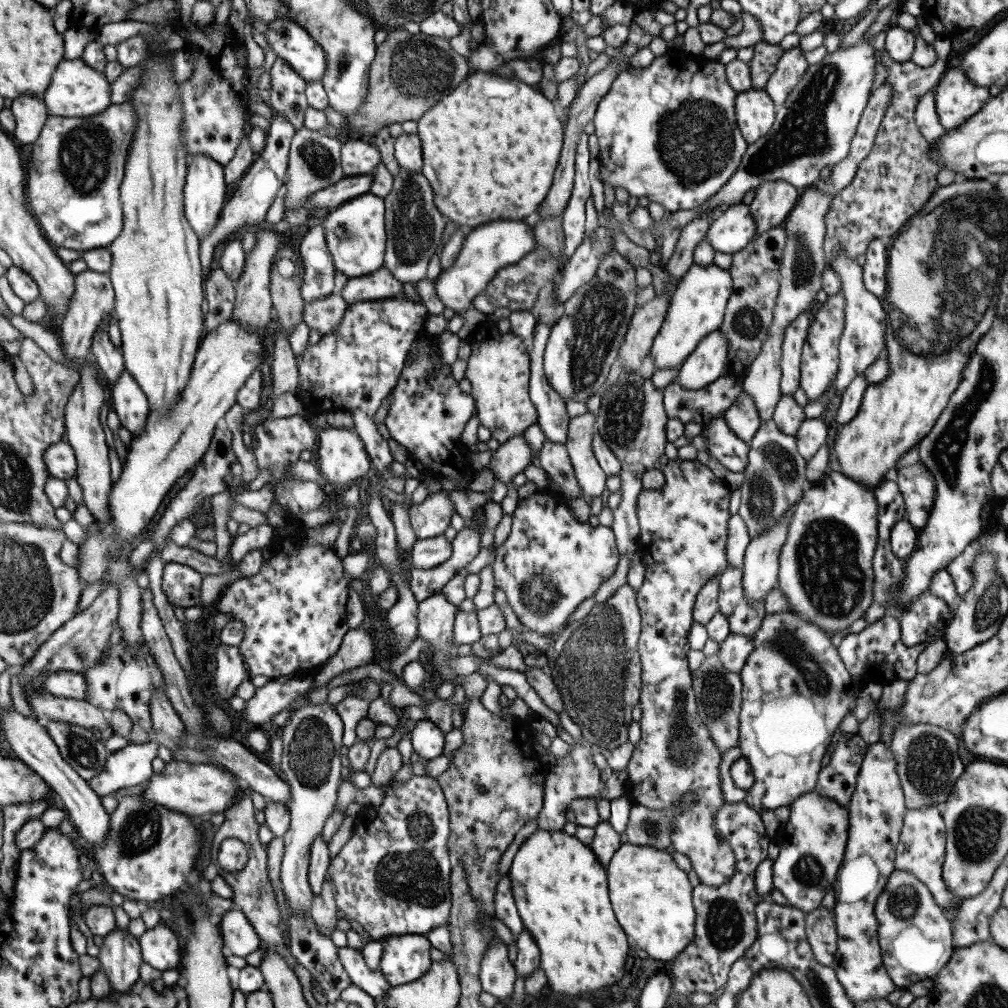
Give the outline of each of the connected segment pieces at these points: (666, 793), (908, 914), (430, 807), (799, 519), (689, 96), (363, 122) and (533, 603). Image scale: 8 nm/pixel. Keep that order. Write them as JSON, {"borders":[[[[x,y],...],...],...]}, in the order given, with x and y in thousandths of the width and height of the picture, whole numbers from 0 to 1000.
{"borders":[[[[660,456],[652,460],[652,465],[658,469],[660,478],[656,482],[656,486],[636,486],[630,499],[631,513],[633,518],[633,536],[632,536],[632,550],[636,553],[636,558],[640,563],[638,567],[638,576],[633,586],[631,587],[631,596],[635,609],[635,628],[633,631],[631,646],[635,655],[635,690],[634,690],[634,702],[636,704],[636,711],[633,715],[635,718],[635,733],[629,738],[628,746],[626,747],[624,756],[621,760],[621,767],[623,768],[622,787],[627,794],[627,798],[635,798],[640,802],[647,802],[648,804],[659,804],[660,802],[667,802],[669,798],[675,796],[675,794],[687,786],[688,793],[684,800],[677,805],[673,806],[672,812],[667,813],[667,826],[664,828],[665,837],[668,839],[670,845],[679,847],[684,852],[688,865],[692,869],[693,875],[699,877],[702,880],[710,880],[717,877],[725,871],[728,866],[728,845],[726,841],[716,832],[715,828],[710,826],[708,822],[708,810],[712,807],[712,804],[718,799],[715,783],[712,760],[715,756],[716,748],[709,740],[707,733],[704,733],[699,719],[694,715],[694,712],[690,707],[689,692],[688,690],[687,684],[687,671],[685,670],[684,663],[682,662],[682,654],[680,653],[681,647],[685,644],[682,639],[681,631],[684,627],[684,622],[688,616],[687,614],[687,601],[690,589],[694,586],[694,583],[698,580],[698,577],[703,575],[706,571],[714,570],[722,562],[721,555],[719,554],[719,546],[722,542],[722,526],[721,515],[724,513],[721,502],[723,498],[725,486],[719,482],[716,478],[707,472],[706,468],[694,460],[690,456]]],[[[886,862],[876,884],[869,891],[867,908],[870,932],[878,964],[892,980],[928,969],[941,953],[944,943],[944,917],[928,898],[920,880],[902,864]]],[[[410,769],[402,776],[388,773],[380,780],[384,780],[384,785],[379,797],[363,799],[353,808],[350,827],[325,856],[322,871],[327,869],[329,872],[332,901],[367,933],[378,934],[382,929],[406,927],[421,929],[434,919],[444,916],[447,893],[442,794],[431,771]]],[[[823,468],[815,474],[813,479],[806,481],[803,485],[797,488],[796,493],[787,503],[786,513],[782,522],[781,532],[779,538],[773,545],[772,558],[772,577],[771,583],[779,589],[783,599],[785,599],[785,605],[781,606],[787,608],[796,614],[799,614],[802,618],[810,619],[815,626],[818,626],[820,630],[828,625],[836,625],[840,623],[847,615],[857,611],[857,607],[865,596],[865,579],[867,574],[864,556],[868,547],[868,539],[870,536],[870,501],[867,495],[866,488],[856,484],[853,480],[838,474],[838,472]]],[[[649,57],[641,67],[615,71],[604,89],[592,102],[587,117],[594,150],[594,175],[609,188],[619,187],[624,194],[640,194],[668,210],[684,208],[699,201],[722,179],[741,148],[728,116],[730,90],[719,78],[718,64],[712,62],[686,62],[668,75],[668,63],[662,58]]],[[[400,28],[386,30],[380,42],[372,47],[372,54],[364,71],[364,93],[360,101],[350,113],[341,115],[341,123],[345,125],[346,133],[347,129],[351,129],[351,132],[360,138],[365,134],[371,134],[377,127],[382,127],[390,121],[416,119],[422,109],[426,109],[434,99],[438,99],[438,95],[449,91],[449,87],[462,75],[462,62],[459,56],[447,49],[444,41],[417,32],[407,34]]],[[[545,488],[514,494],[509,506],[504,533],[490,544],[491,556],[487,561],[490,581],[499,585],[502,597],[508,603],[513,615],[533,629],[554,629],[560,624],[561,616],[572,600],[589,591],[594,580],[611,564],[612,542],[605,522],[598,516],[591,522],[570,516],[562,501],[553,500]]]]}

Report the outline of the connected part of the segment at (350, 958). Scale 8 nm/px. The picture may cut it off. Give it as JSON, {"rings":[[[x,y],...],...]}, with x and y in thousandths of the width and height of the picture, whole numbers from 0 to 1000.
{"rings":[[[344,938],[334,940],[334,951],[349,976],[371,991],[378,990],[387,979],[376,960],[367,963],[362,958],[357,944],[351,940],[346,940]]]}

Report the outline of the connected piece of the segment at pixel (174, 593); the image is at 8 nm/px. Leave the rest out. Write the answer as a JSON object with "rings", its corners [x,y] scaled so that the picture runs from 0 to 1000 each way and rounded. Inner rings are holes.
{"rings":[[[166,558],[160,570],[160,585],[170,601],[188,603],[196,599],[200,570],[188,562]]]}

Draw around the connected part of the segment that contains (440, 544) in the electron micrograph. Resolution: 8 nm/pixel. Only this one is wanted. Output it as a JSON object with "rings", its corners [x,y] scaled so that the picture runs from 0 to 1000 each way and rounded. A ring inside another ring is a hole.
{"rings":[[[439,531],[413,536],[406,550],[408,563],[430,563],[441,558],[447,551],[447,540]]]}

